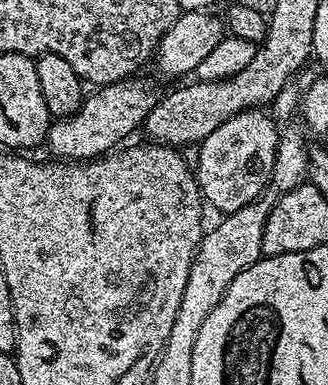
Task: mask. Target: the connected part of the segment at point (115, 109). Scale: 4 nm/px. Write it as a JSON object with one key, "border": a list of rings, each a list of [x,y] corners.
{"border":[[[129,79],[126,81],[115,81],[113,85],[99,86],[95,91],[89,92],[85,96],[83,103],[77,113],[70,117],[61,117],[53,120],[48,127],[46,146],[53,158],[63,159],[69,163],[83,163],[95,158],[105,156],[117,147],[123,146],[129,140],[135,129],[139,130],[148,117],[148,113],[156,106],[158,93],[155,93],[150,86],[140,79]]]}

